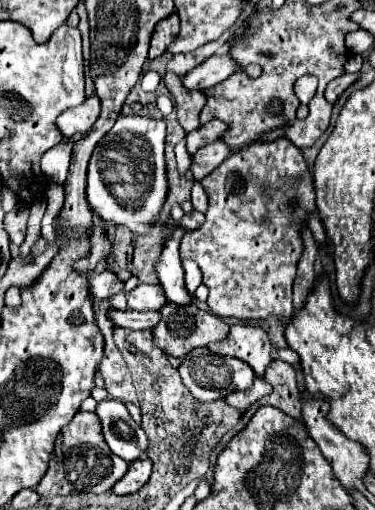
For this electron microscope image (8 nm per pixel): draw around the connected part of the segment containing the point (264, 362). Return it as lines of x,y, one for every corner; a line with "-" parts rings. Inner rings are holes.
235,323
231,325
229,335
223,341
211,343
209,349
219,355
231,355
251,365
255,375
263,375
267,365
273,361
271,357
271,341
267,333
249,323

